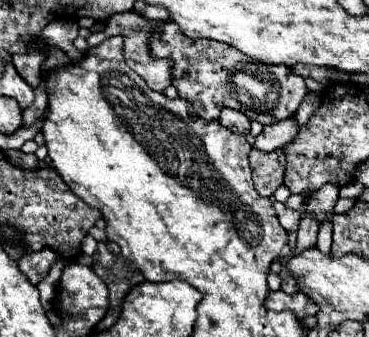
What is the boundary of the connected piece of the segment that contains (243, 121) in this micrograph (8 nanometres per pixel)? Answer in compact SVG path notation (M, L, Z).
M223 107L221 109L219 123L225 125L225 127L229 127L235 133L247 133L249 131L249 117L245 113L235 111L235 109L229 109L229 107Z

